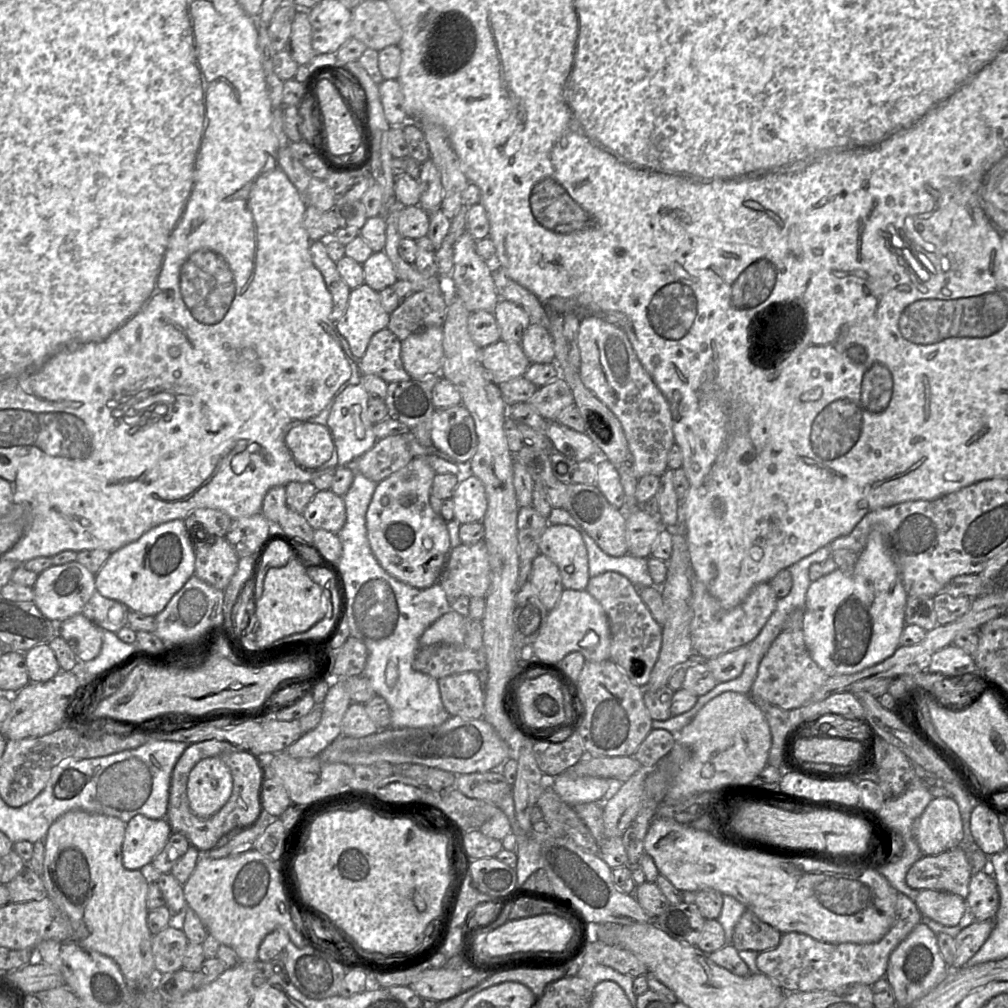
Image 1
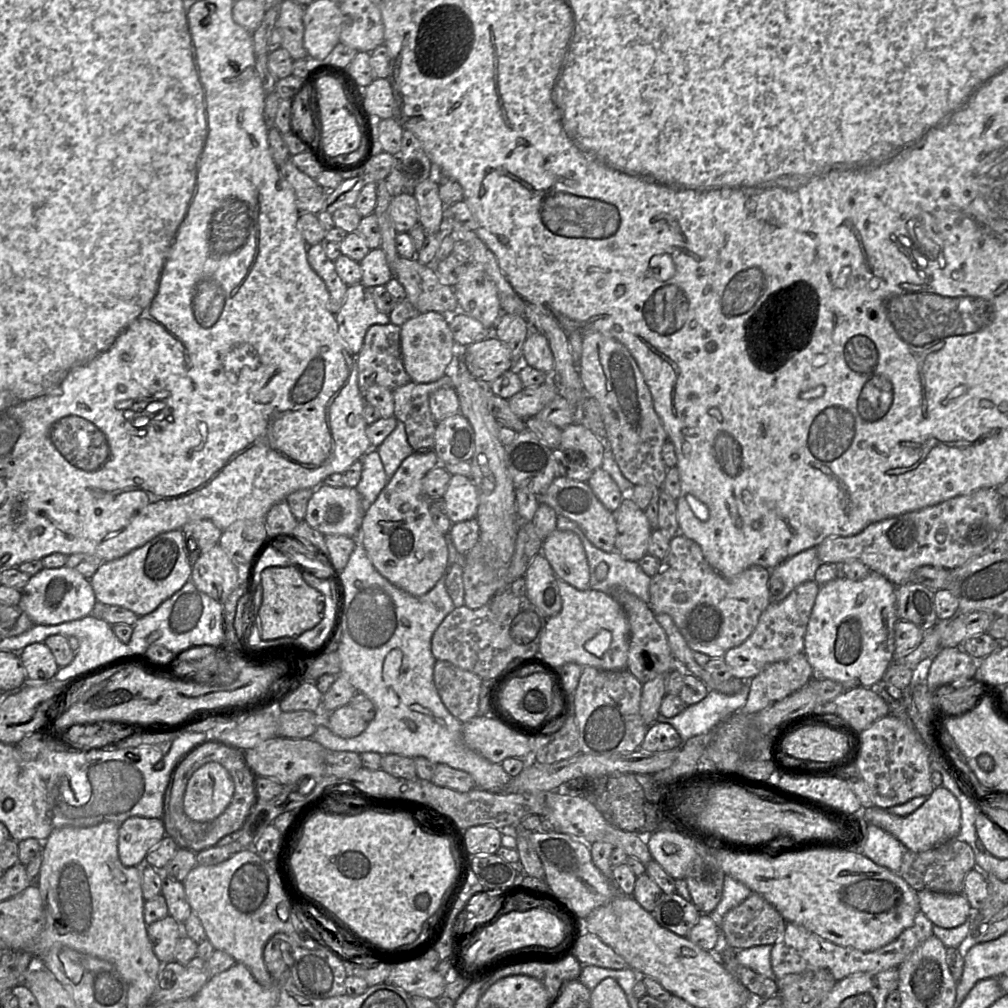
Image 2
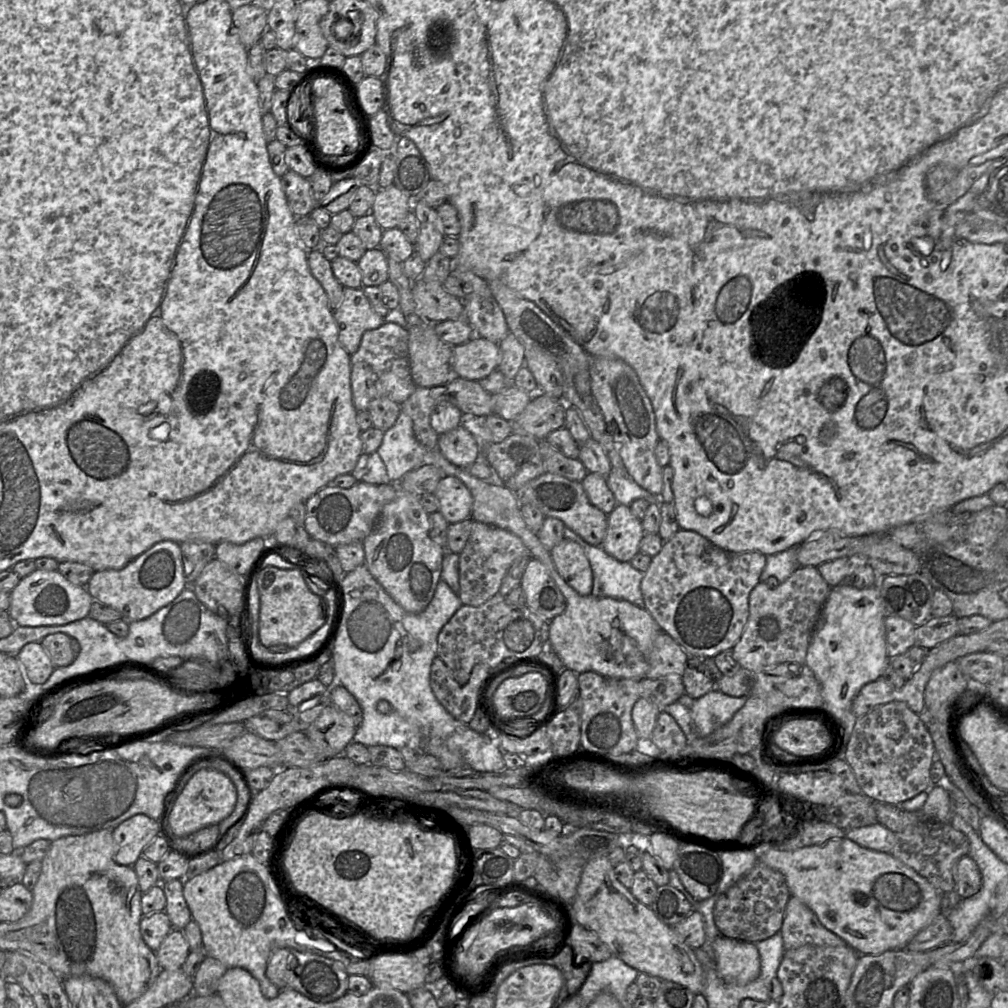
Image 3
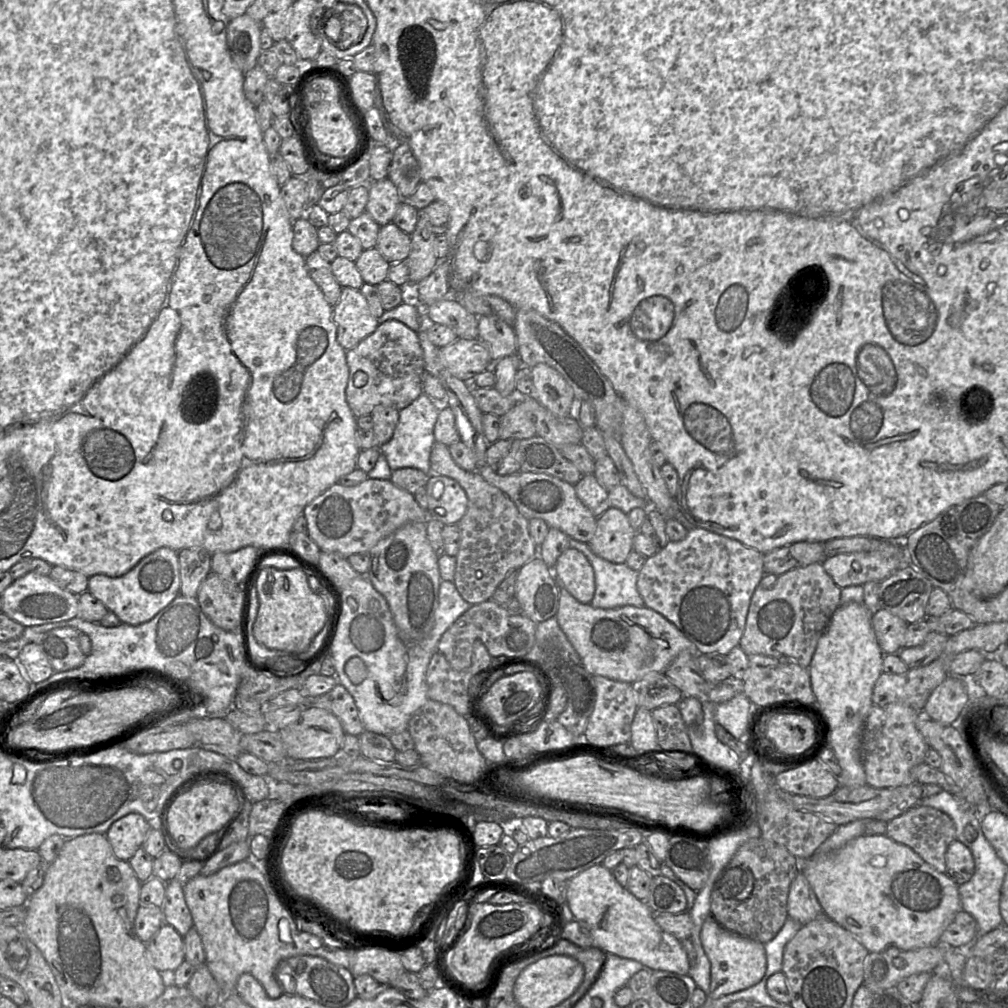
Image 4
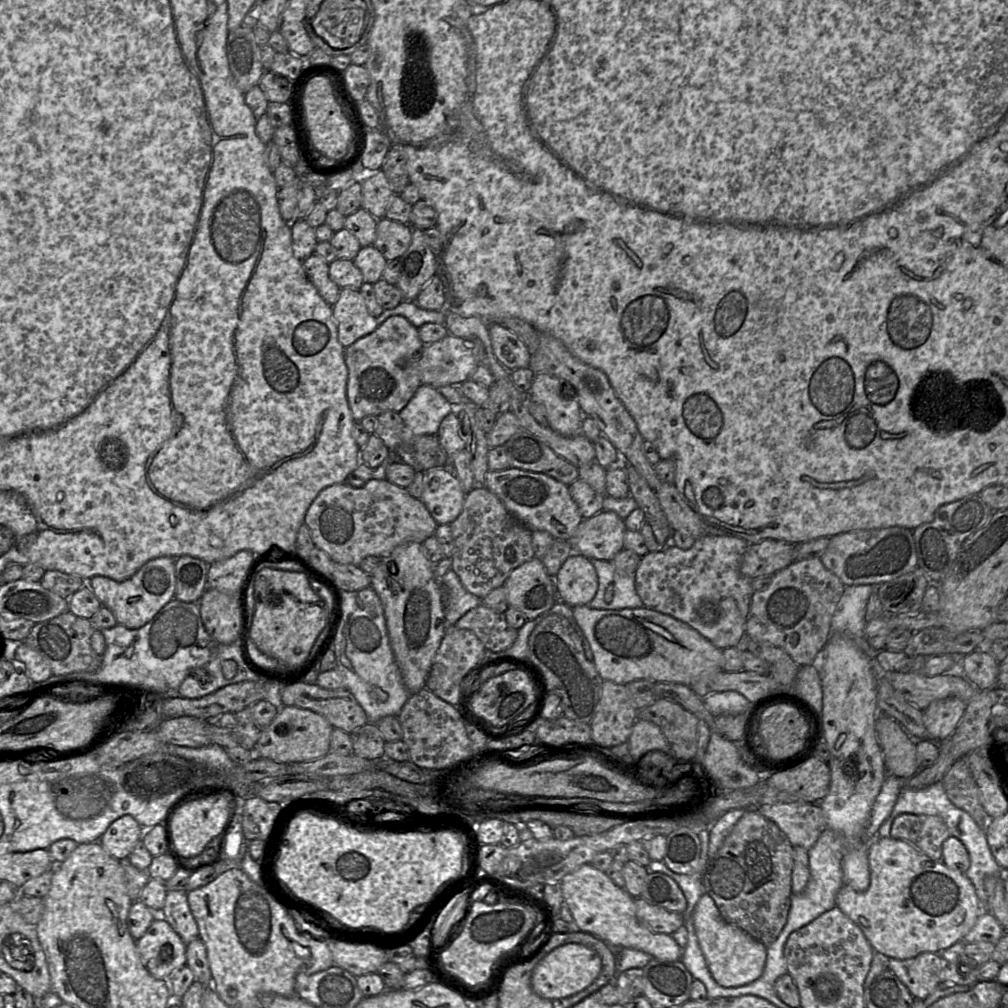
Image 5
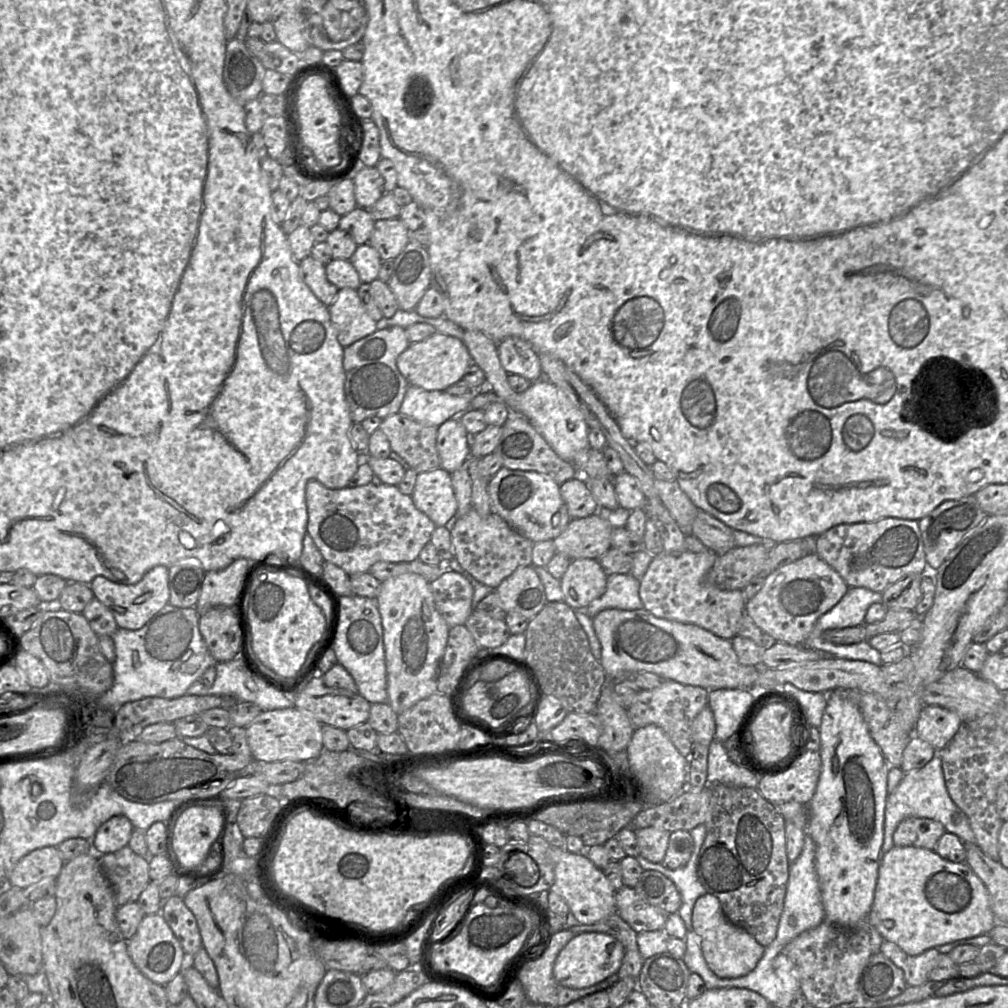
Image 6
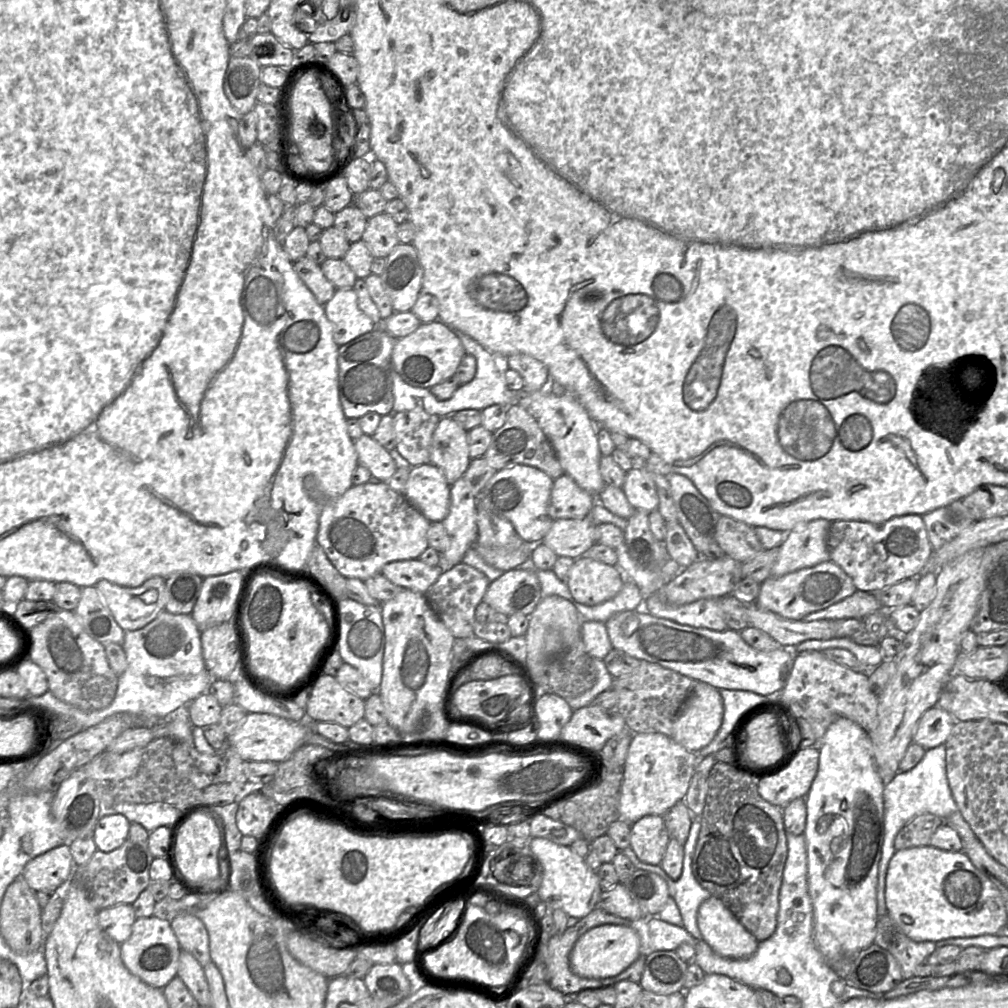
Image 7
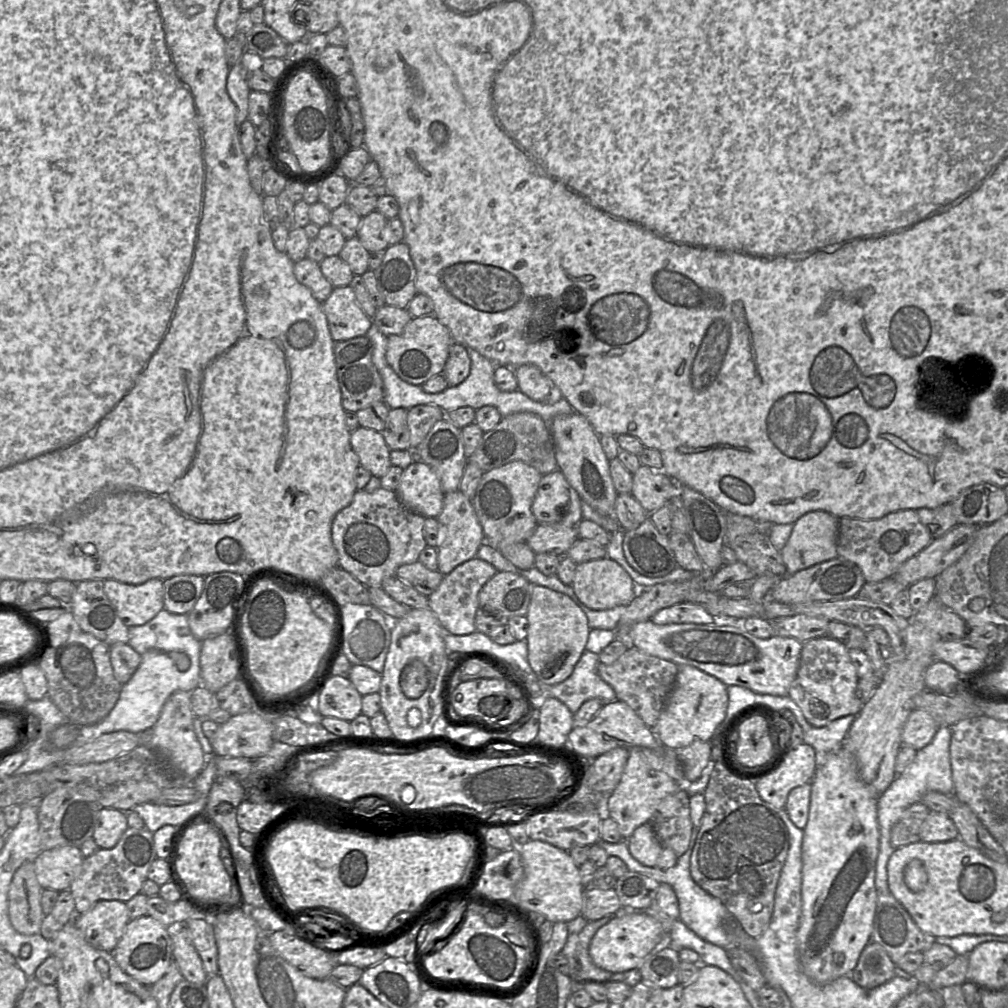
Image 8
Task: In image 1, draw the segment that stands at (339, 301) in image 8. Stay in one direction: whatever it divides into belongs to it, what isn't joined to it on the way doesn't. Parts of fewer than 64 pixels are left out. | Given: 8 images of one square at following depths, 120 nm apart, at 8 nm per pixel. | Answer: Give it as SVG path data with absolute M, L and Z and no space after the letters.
M367 284L352 289L344 315L336 322L337 331L347 341L352 355L360 360L366 352L371 337L378 331L387 328L390 314L381 305L379 293Z

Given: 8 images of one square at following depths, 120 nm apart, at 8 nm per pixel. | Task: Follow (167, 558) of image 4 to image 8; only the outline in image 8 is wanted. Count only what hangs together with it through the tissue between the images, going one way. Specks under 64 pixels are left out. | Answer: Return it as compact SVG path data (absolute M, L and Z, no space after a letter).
M106 579L104 591L127 627L144 625L164 609L164 580L161 579L150 579L139 585Z

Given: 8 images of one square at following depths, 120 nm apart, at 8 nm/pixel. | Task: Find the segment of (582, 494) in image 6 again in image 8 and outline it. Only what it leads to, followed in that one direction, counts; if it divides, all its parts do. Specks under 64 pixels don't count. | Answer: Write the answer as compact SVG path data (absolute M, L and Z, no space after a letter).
M559 469L542 476L531 508L538 524L559 523L576 527L583 519L581 497Z

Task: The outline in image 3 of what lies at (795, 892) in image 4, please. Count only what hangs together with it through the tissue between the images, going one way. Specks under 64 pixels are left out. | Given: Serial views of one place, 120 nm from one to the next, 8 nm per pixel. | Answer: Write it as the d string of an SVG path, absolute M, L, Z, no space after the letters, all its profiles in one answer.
M795 896L788 900L780 933L785 951L804 945L847 945L844 940L823 926L816 914Z

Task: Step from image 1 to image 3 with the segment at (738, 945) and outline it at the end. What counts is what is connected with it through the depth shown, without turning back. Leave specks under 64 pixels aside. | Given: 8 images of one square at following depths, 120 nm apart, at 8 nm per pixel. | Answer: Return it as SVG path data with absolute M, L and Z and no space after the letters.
M763 863L756 865L718 898L713 911L715 924L727 938L756 943L781 930L791 894L782 873Z

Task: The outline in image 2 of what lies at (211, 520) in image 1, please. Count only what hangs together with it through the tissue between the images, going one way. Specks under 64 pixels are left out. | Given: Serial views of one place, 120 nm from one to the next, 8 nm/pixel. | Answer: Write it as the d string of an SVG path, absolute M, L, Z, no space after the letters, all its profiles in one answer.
M210 520L191 521L181 530L185 536L187 554L192 566L203 553L219 544L223 532Z

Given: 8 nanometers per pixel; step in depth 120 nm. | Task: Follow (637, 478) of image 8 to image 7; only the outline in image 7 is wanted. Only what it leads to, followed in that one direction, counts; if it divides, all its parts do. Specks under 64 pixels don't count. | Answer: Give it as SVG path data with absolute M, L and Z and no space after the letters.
M635 466L626 471L622 490L628 501L636 510L651 512L657 509L659 497L655 483L649 476L645 466Z

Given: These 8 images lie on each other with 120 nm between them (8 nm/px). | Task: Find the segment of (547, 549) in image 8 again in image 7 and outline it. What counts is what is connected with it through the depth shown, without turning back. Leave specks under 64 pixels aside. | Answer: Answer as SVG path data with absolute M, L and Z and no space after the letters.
M590 517L557 519L540 543L558 556L577 559L596 543L595 528L596 523Z

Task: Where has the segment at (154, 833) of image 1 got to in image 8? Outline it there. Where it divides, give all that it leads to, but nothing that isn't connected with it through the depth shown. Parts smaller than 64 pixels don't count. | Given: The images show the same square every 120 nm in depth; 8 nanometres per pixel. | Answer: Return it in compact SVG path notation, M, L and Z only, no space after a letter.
M102 808L96 818L93 839L102 849L113 848L128 828L127 816L115 808Z

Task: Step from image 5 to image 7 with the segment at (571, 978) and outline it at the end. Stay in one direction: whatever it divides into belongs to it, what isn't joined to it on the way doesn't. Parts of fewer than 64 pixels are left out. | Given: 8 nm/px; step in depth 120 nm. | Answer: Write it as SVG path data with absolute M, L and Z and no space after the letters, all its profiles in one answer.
M605 924L588 930L575 942L569 955L569 966L579 977L604 979L619 975L639 956L640 938L634 929L623 925Z

